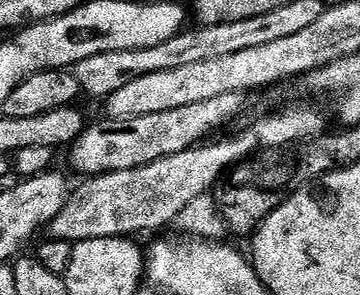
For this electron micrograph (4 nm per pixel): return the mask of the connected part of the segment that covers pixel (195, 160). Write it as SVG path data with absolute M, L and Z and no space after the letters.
M291 105L280 110L276 119L263 119L230 139L221 139L218 143L209 141L149 164L123 169L122 172L107 172L86 178L85 184L74 190L59 217L49 222L48 234L52 238L77 244L92 238L137 237L140 231L169 227L195 197L208 195L214 190L212 187L221 174L224 176L234 166L260 152L265 144L281 143L286 148L285 139L289 137L287 121L291 121Z

